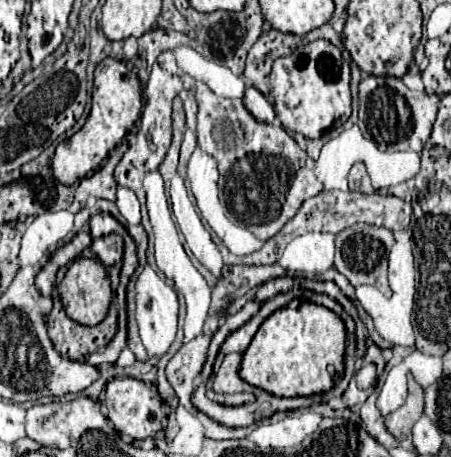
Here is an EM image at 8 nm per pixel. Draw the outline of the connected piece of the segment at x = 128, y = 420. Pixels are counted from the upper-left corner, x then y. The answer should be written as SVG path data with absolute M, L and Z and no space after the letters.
M121 377L121 379L111 379L105 385L105 407L107 407L107 417L115 425L119 433L125 433L133 439L147 439L153 437L159 429L165 427L165 409L163 401L157 391L153 391L147 383L133 379L133 377Z

